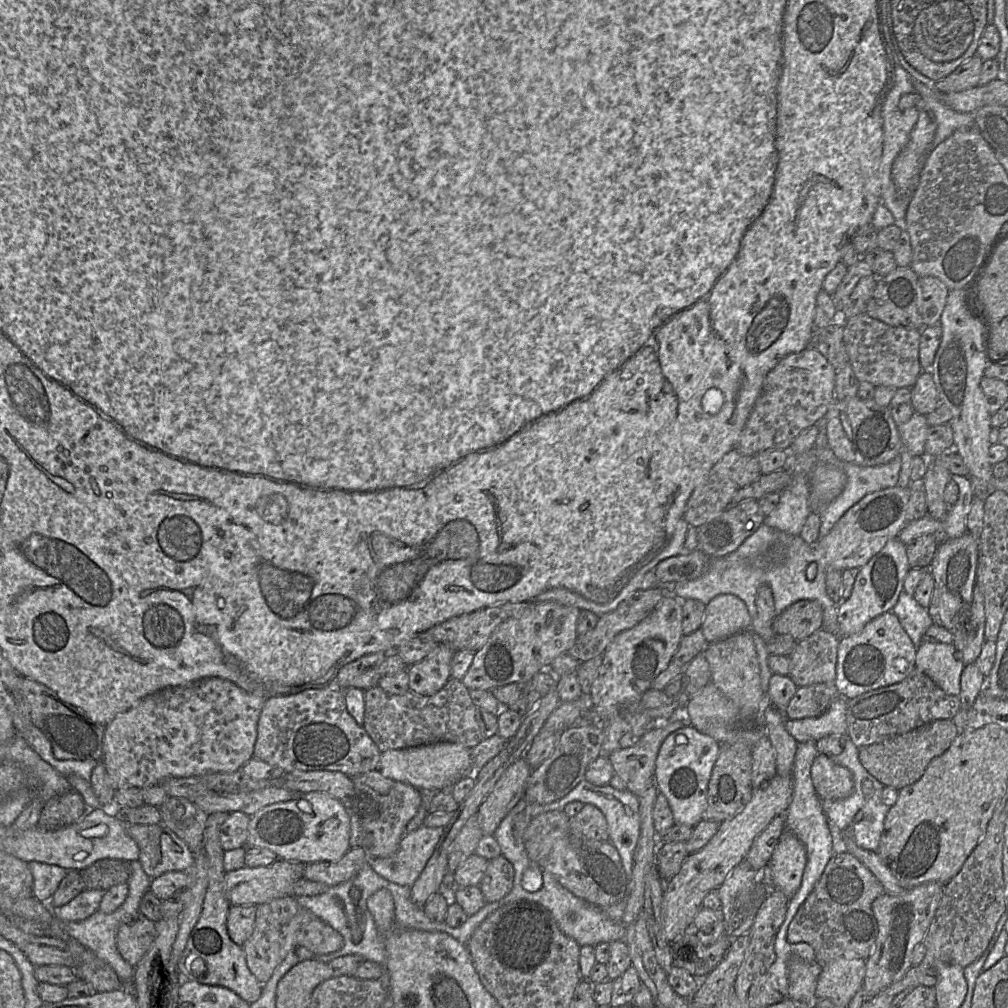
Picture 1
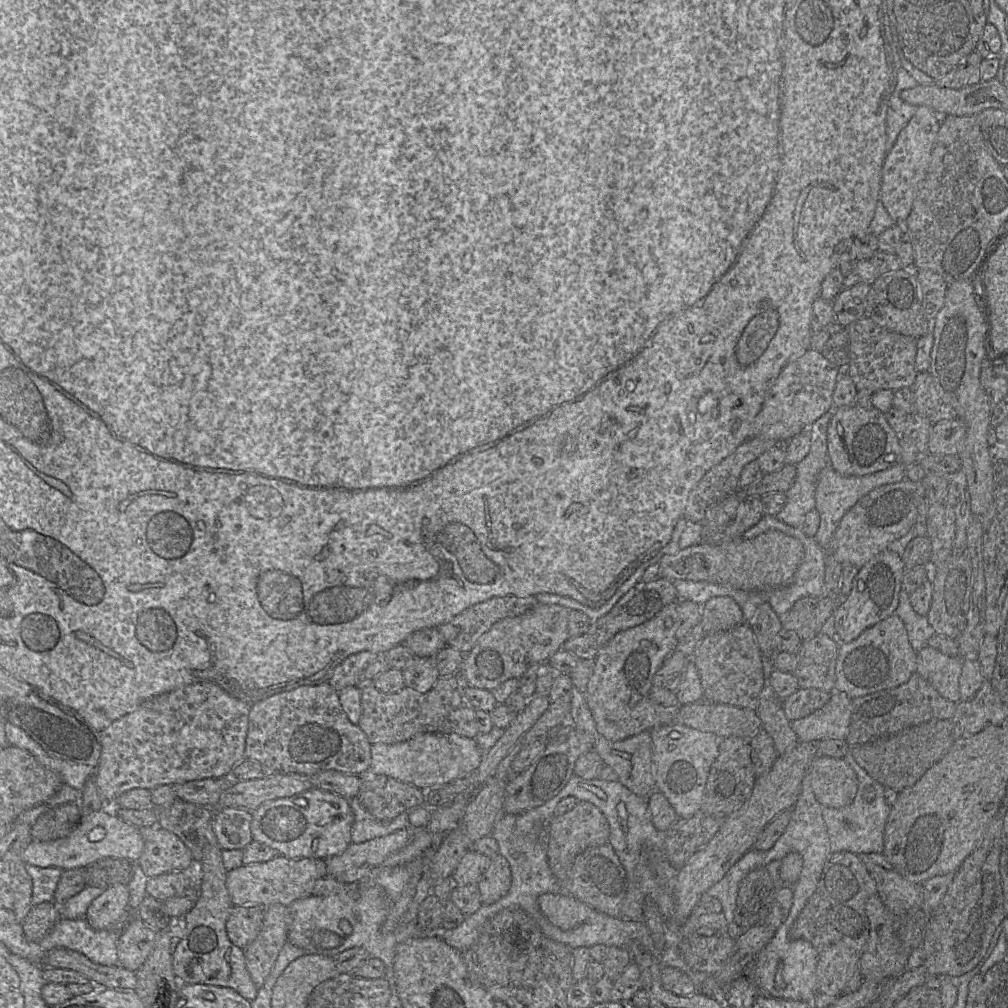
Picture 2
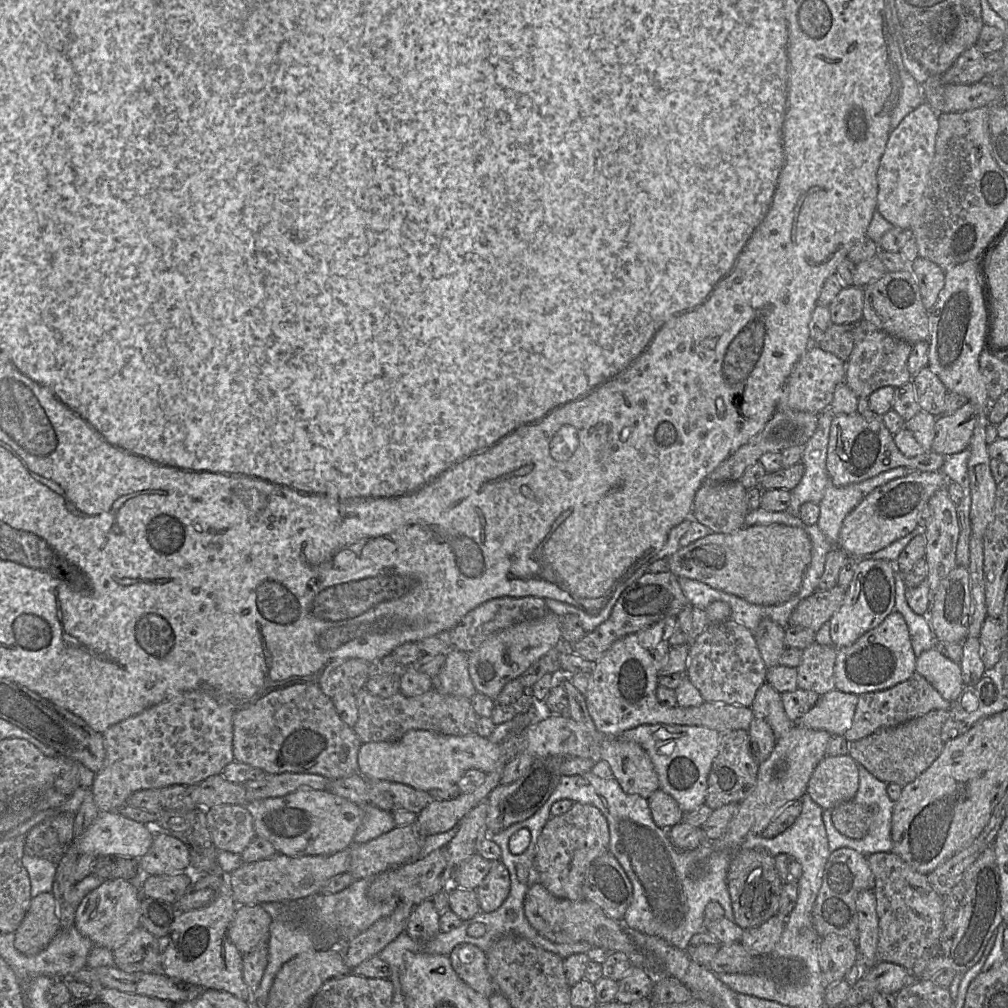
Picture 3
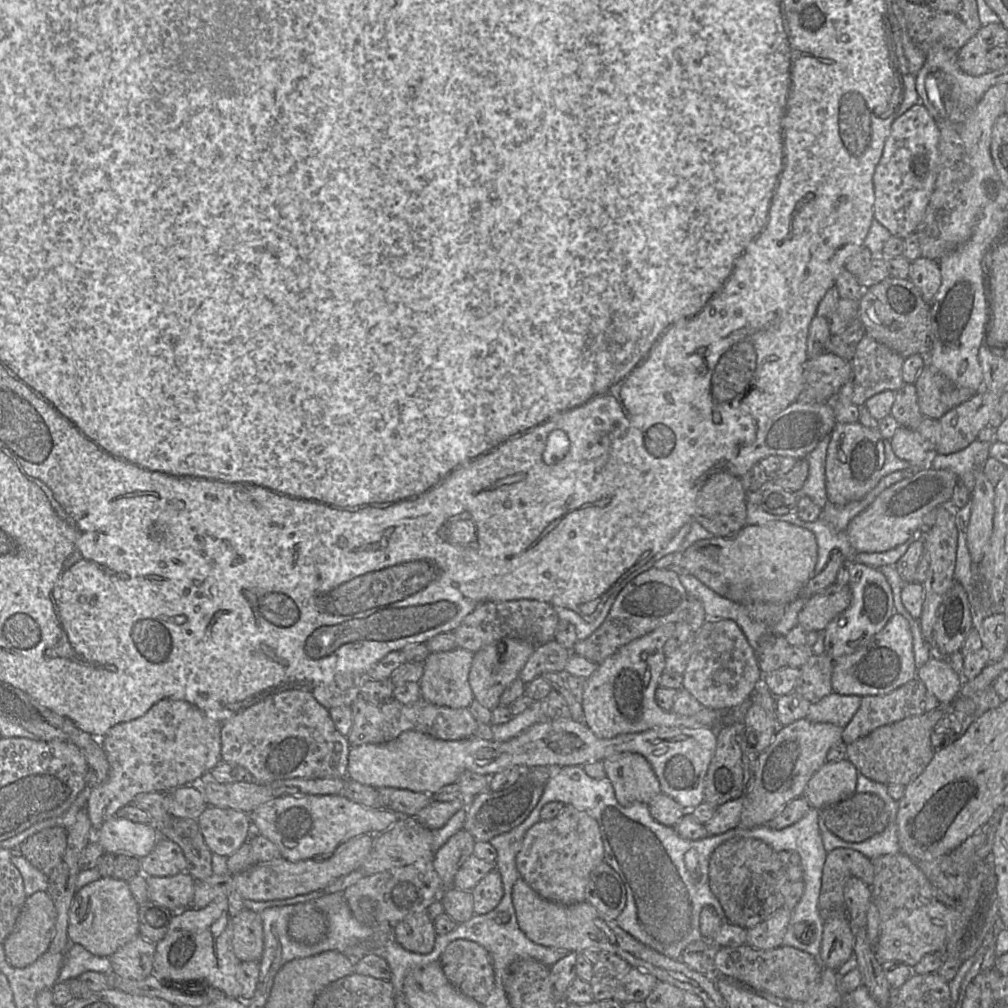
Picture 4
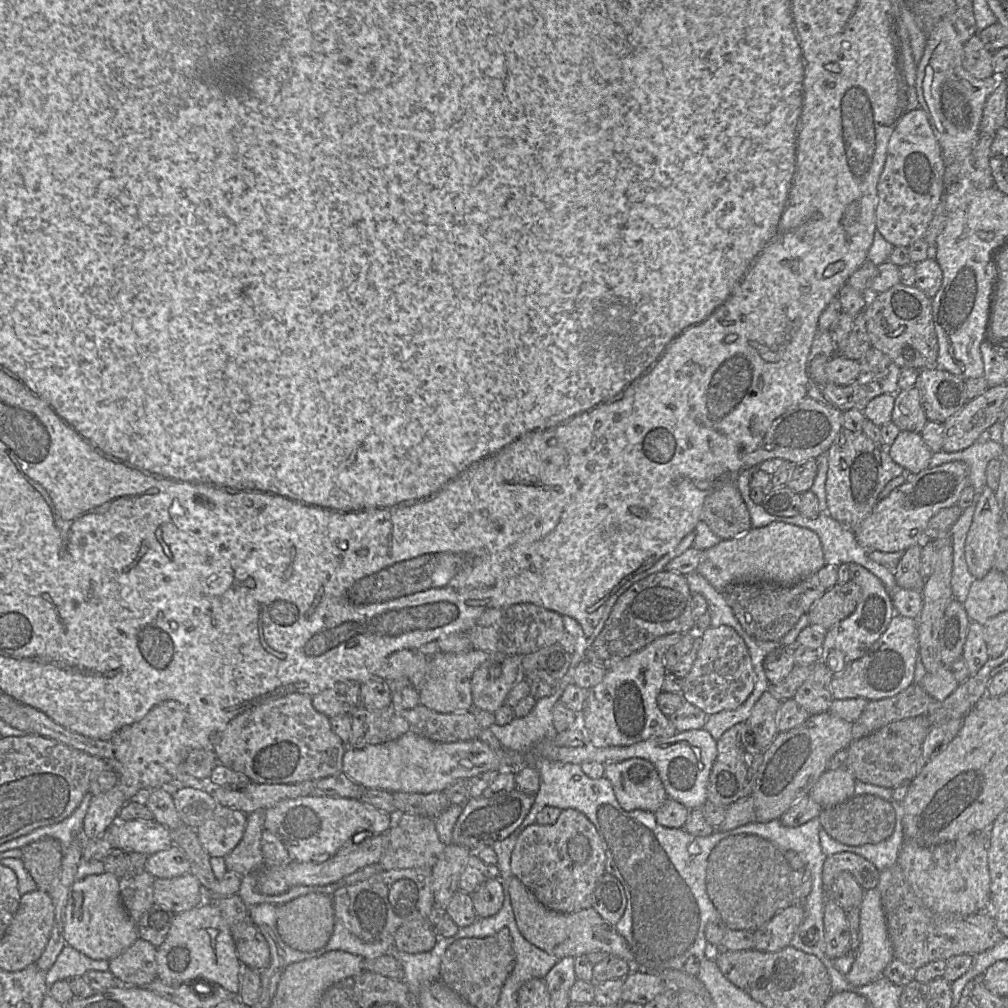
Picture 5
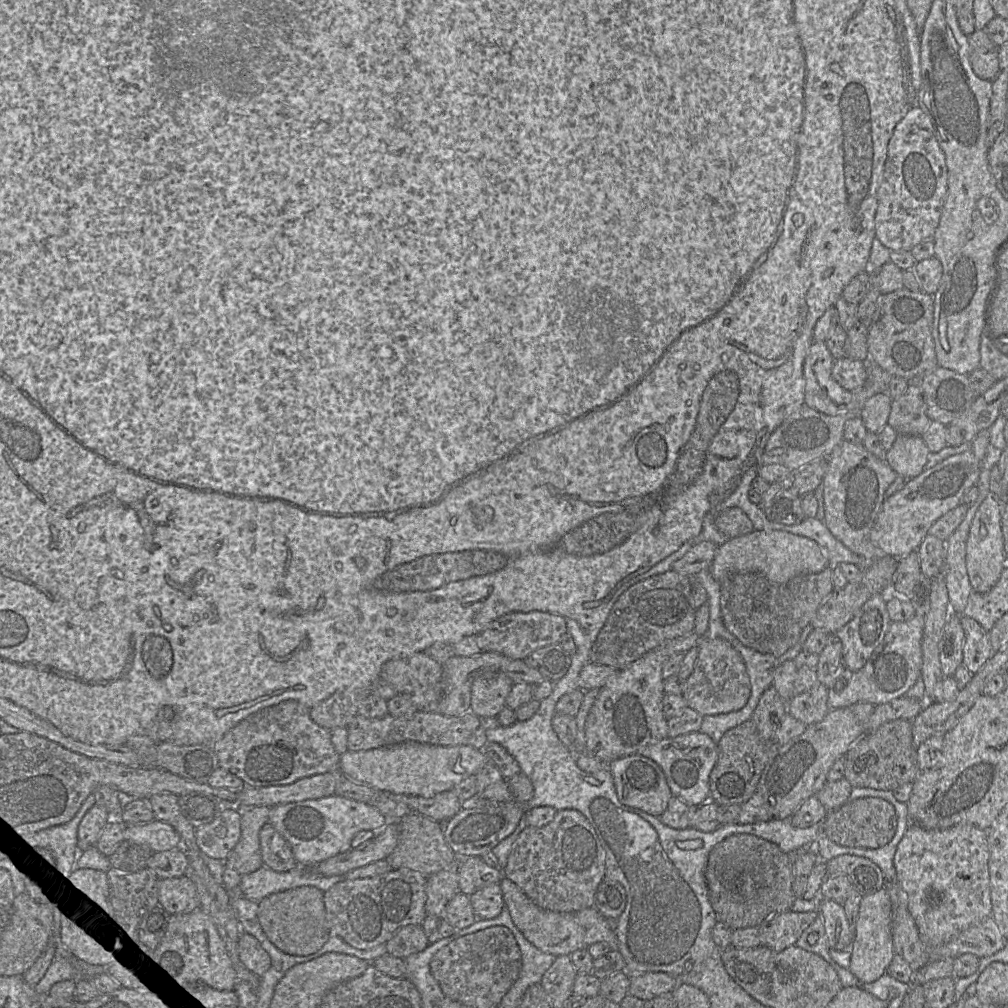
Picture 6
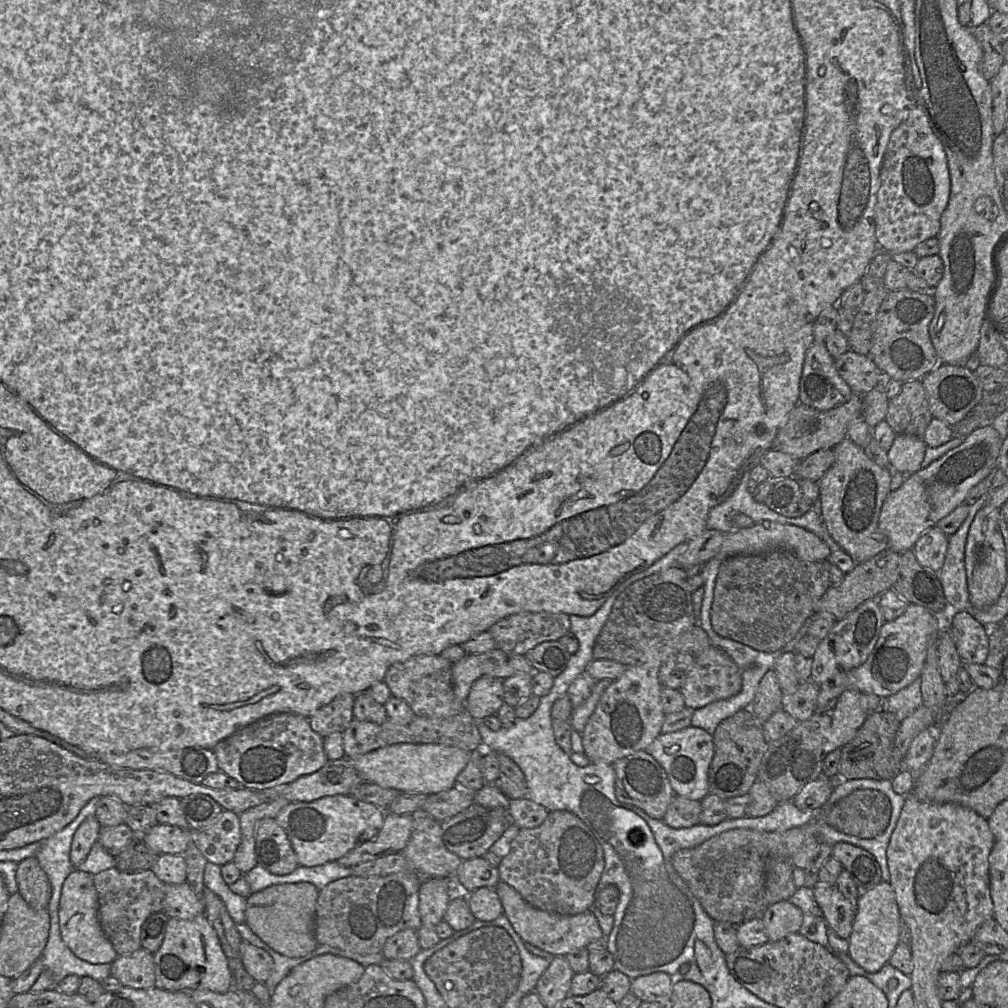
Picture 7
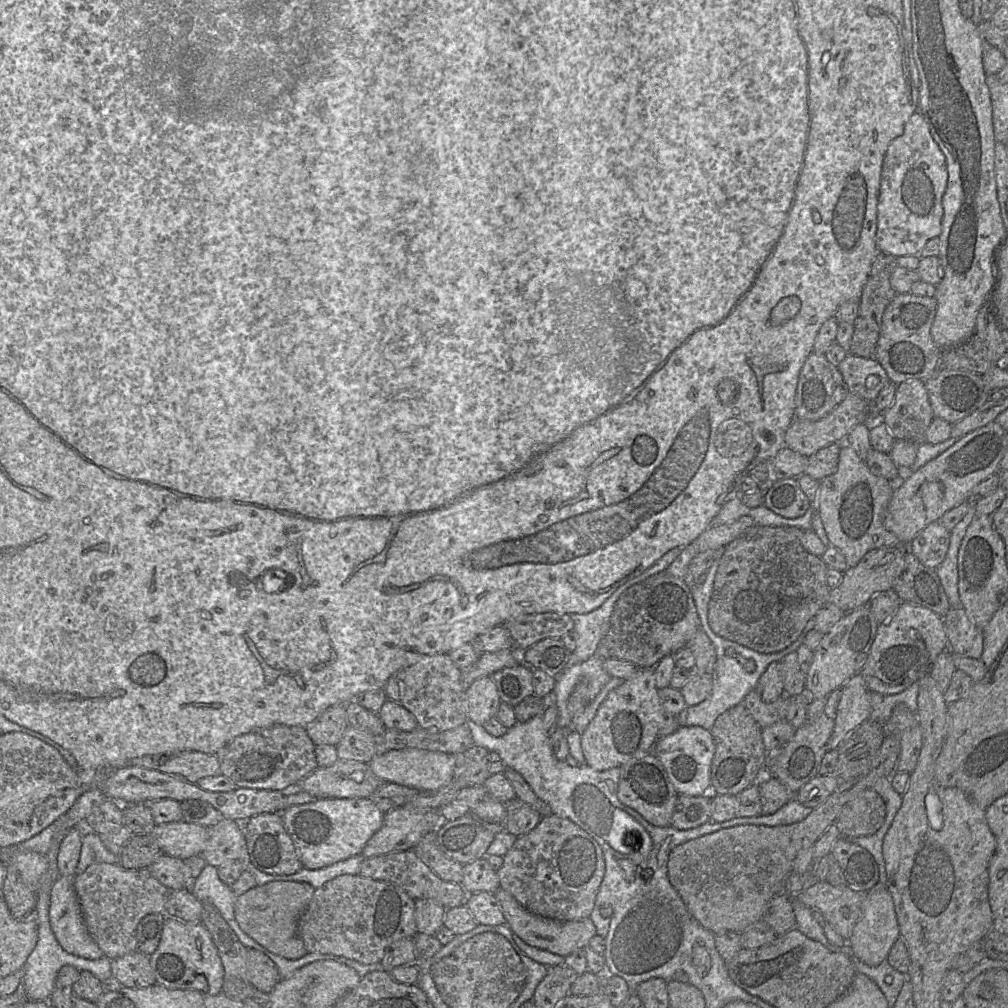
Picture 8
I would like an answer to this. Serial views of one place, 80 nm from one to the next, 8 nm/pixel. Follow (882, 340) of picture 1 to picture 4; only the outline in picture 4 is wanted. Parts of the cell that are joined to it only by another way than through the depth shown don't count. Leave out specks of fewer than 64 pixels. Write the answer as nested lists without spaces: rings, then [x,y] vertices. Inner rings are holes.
[[[866,334],[859,342],[855,355],[850,361],[852,368],[850,378],[839,390],[834,400],[863,406],[875,394],[885,390],[896,392],[905,384],[902,376],[904,361],[905,358],[897,352]]]

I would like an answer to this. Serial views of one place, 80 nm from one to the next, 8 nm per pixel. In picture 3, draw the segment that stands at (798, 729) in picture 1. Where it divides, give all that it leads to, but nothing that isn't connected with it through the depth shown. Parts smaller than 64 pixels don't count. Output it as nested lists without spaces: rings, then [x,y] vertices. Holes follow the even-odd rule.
[[[833,689],[820,696],[814,707],[794,724],[843,736],[852,725],[858,696]]]

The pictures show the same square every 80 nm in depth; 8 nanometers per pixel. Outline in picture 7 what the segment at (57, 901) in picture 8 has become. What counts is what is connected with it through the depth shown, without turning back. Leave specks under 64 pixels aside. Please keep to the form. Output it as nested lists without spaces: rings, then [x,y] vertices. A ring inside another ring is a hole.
[[[75,869],[67,876],[61,890],[58,916],[61,938],[78,958],[103,964],[112,963],[119,956],[100,925],[93,874]]]

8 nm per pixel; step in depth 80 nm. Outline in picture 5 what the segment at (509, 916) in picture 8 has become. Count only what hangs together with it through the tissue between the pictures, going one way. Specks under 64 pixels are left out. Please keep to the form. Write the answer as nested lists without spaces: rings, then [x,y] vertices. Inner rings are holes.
[[[516,877],[509,879],[507,888],[516,924],[531,944],[557,958],[575,958],[592,951],[603,951],[635,966],[633,953],[626,940],[617,932],[615,925],[606,921],[593,907],[573,913],[561,913],[542,905]]]

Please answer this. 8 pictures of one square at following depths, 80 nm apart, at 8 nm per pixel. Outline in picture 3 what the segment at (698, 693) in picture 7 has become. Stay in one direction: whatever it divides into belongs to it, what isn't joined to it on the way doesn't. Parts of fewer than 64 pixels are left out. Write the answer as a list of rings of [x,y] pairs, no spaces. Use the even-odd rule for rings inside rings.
[[[727,619],[709,623],[691,644],[685,675],[705,702],[750,707],[757,690],[766,683],[767,670],[754,633],[736,621]]]

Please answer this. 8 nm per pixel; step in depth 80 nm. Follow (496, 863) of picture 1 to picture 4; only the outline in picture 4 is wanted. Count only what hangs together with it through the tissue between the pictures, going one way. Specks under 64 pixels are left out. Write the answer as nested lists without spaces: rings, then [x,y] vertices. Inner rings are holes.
[[[497,870],[490,872],[471,892],[475,914],[483,915],[493,911],[504,895],[500,873]]]

